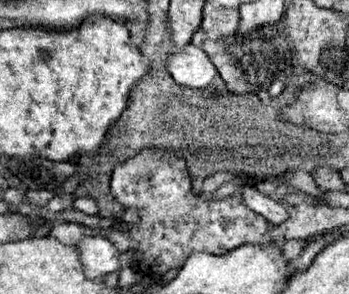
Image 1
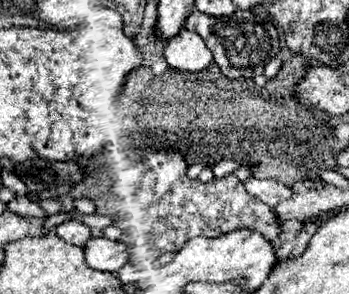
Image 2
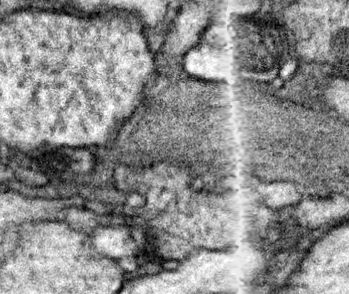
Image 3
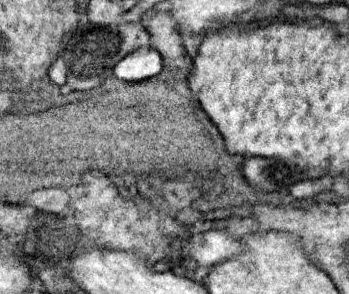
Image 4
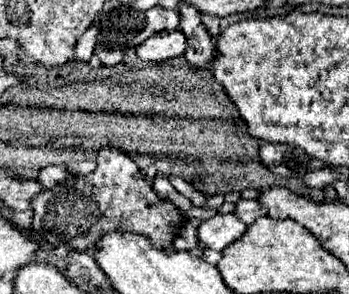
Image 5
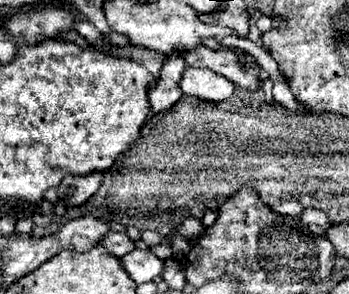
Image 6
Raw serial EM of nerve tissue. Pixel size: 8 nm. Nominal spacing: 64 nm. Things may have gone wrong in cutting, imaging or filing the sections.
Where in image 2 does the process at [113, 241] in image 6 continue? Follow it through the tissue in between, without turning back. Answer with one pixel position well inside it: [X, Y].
[74, 232]

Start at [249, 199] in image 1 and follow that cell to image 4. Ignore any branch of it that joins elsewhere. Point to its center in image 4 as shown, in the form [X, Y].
[54, 201]

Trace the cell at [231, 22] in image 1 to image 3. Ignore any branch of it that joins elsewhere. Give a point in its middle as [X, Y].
[243, 3]

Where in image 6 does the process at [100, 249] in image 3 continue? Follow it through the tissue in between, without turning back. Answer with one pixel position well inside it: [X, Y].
[142, 265]

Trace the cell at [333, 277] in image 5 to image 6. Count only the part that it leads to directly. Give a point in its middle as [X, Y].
[90, 286]

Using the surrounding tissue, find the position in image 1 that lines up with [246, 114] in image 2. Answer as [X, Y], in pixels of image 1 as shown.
[251, 131]

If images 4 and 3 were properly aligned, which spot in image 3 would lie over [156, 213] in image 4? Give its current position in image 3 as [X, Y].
[180, 211]

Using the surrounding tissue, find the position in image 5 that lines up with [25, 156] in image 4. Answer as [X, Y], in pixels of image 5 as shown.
[46, 130]

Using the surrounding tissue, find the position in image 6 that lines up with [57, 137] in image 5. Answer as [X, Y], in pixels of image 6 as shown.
[302, 179]

